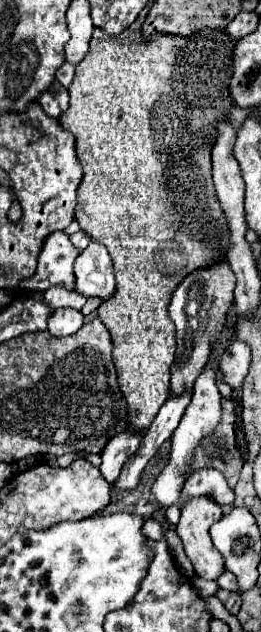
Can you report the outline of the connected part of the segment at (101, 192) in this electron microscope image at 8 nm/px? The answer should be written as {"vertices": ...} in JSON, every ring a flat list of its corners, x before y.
{"vertices":[[93,31,89,53,83,57,83,61,77,65,75,79,69,87,69,109,59,117,59,125,65,127,75,137,75,147,79,161,83,165,83,181,77,191,77,207,75,207,75,221,81,225,81,229,97,243,105,245,115,267,115,279,117,289,115,295,107,301,103,301,97,309,97,317,103,319,103,325,111,333,113,341,113,363,117,371,117,383,119,391,123,393,127,401,127,429,135,433,145,433,147,427,153,423,159,407,167,401,167,395,171,391,169,383,169,369,173,363,175,353,175,325,171,317,167,315,167,307,171,301,173,291,177,285,193,271,211,267,223,259,227,259,229,253,229,225,227,217,219,205,219,199,215,195,215,187,211,183,211,147,215,141,215,117,225,117,225,109,233,107,231,97,227,95,227,79,231,77,231,57,233,57,235,43,227,39,227,33,223,31,201,31,199,35,193,35,193,39,183,37,171,37,171,35,155,35,151,43,145,43,139,31,123,31,119,37,111,39,105,35,105,31]]}

